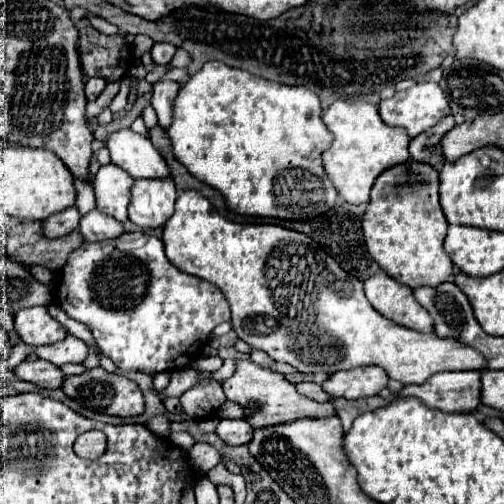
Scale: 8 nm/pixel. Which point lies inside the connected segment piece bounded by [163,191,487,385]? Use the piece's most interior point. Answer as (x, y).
(289, 293)

